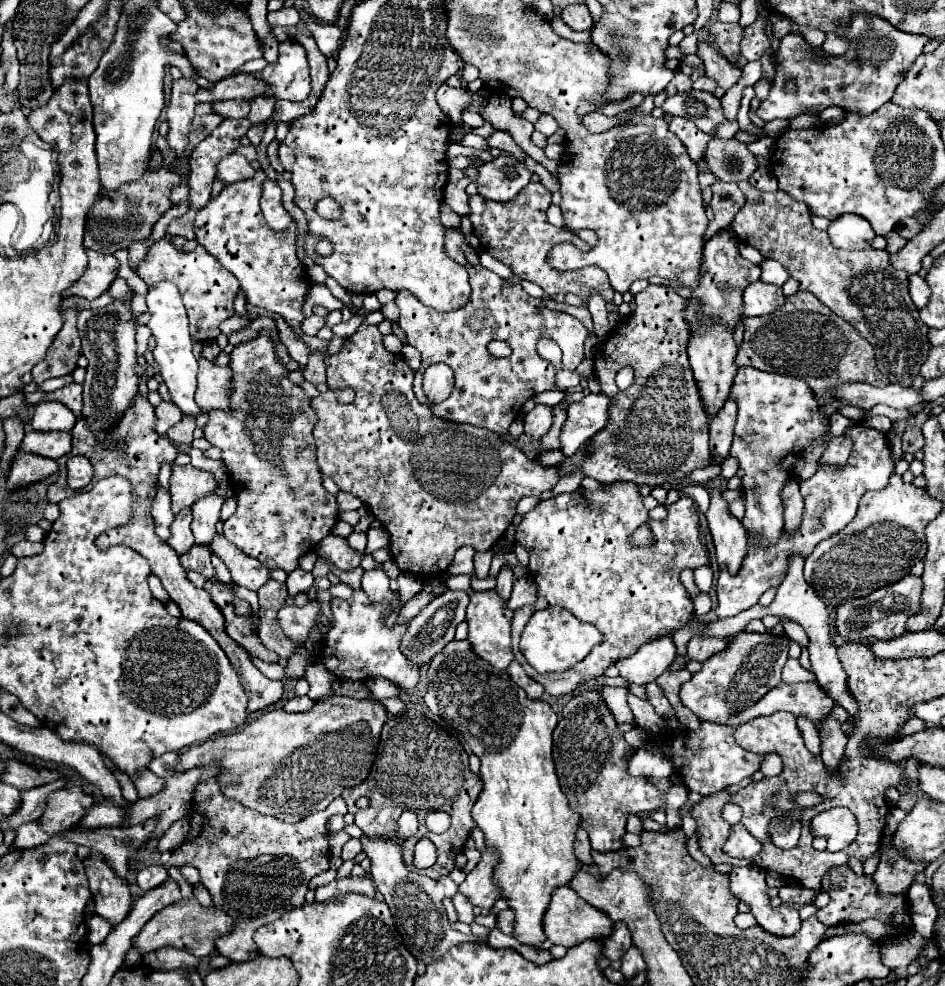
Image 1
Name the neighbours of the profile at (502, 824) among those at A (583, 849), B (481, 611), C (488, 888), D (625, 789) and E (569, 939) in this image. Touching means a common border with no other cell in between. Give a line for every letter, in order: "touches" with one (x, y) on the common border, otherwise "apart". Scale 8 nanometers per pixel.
A: touches (574, 850)
B: touches (483, 658)
C: touches (493, 869)
D: touches (558, 778)
E: touches (547, 909)

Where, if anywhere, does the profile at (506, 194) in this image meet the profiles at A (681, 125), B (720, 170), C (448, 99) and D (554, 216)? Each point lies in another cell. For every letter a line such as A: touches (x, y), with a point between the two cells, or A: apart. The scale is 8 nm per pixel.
A: apart
B: apart
C: apart
D: apart

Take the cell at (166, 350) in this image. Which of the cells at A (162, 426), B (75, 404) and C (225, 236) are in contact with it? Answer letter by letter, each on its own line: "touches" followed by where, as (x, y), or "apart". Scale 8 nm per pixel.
A: touches (178, 407)
B: apart
C: apart

